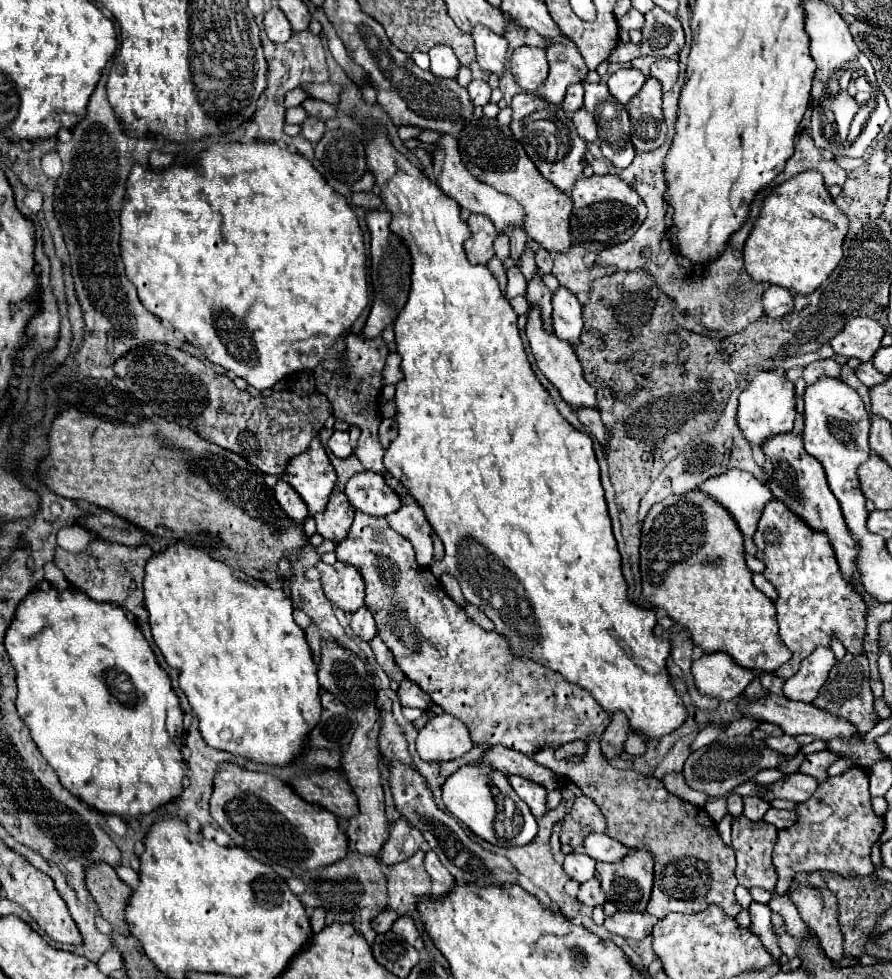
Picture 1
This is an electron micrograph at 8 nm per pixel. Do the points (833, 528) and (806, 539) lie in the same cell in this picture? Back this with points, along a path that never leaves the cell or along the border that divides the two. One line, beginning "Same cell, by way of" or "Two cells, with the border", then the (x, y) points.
Two cells, with the border (776, 499), (783, 502), (790, 512), (799, 516), (813, 531), (821, 532), (828, 537), (844, 580), (853, 585), (855, 591), (860, 596), (866, 597)

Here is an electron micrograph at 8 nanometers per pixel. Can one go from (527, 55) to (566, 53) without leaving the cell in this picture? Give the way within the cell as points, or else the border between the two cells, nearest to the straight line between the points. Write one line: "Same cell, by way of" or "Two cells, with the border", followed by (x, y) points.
Two cells, with the border (536, 92), (537, 89), (544, 83), (544, 80), (546, 80), (549, 74), (549, 64), (545, 49)

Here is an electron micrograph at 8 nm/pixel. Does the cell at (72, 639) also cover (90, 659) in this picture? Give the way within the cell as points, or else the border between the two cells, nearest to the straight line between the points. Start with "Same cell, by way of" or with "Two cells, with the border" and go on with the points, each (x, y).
Same cell, by way of (88, 648)

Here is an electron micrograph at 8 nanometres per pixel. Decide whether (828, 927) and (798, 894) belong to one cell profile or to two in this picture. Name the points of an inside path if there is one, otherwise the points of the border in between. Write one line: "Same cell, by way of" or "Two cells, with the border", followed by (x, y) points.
Same cell, by way of (810, 915)

